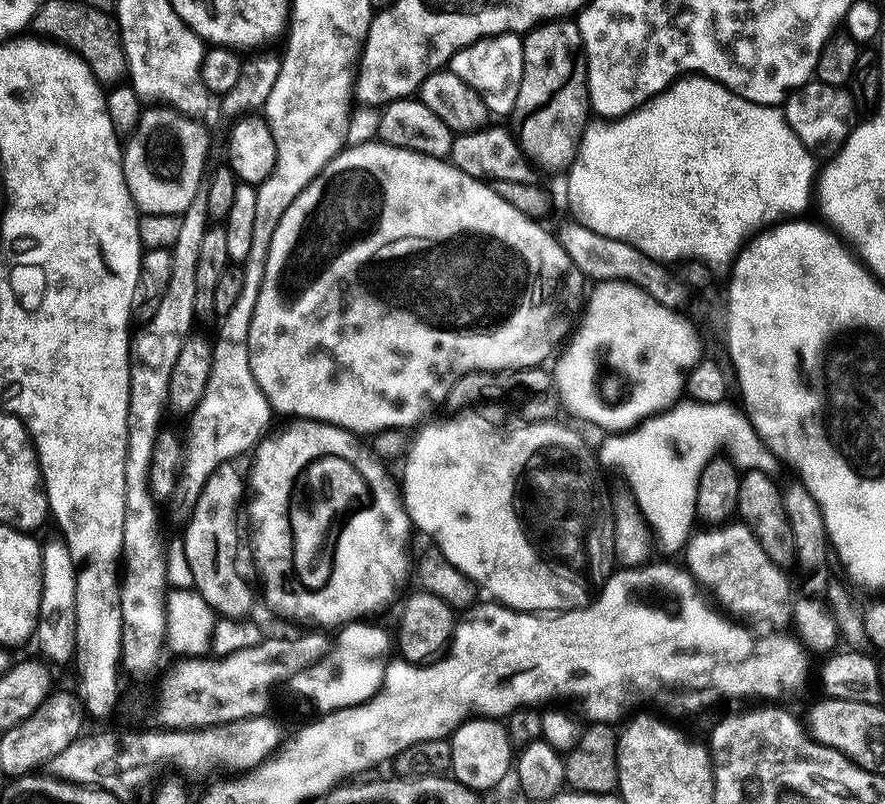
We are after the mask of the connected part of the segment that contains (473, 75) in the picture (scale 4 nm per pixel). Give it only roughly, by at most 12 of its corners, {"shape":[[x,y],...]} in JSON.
{"shape":[[516,34],[475,40],[450,70],[493,117],[511,117],[522,86]]}

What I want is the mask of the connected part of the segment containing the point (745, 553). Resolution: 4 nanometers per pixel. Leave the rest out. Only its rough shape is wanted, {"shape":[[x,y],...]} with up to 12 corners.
{"shape":[[743,522],[697,531],[691,579],[729,617],[787,629],[785,569]]}

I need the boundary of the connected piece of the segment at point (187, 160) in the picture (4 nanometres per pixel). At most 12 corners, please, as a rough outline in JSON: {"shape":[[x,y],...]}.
{"shape":[[167,106],[141,111],[122,148],[141,213],[201,195],[208,132]]}

